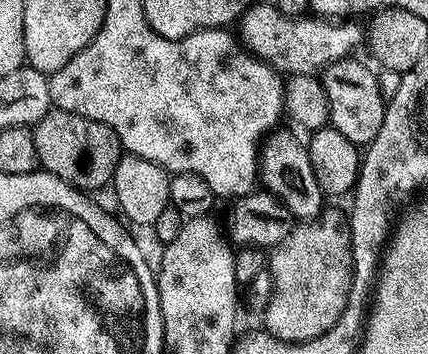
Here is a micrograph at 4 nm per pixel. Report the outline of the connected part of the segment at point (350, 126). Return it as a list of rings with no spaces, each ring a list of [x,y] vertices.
[[[353,60],[337,61],[324,70],[323,84],[330,101],[329,120],[332,128],[347,135],[351,143],[358,147],[368,147],[383,127],[387,98],[379,87],[377,73],[369,70],[363,62]]]

